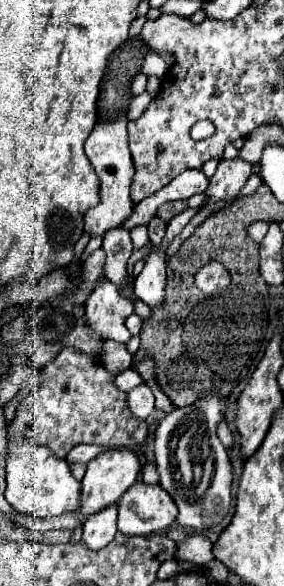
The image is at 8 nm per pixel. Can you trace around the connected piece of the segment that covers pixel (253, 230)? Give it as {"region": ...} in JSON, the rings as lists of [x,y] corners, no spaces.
{"region":[[[267,221],[251,223],[251,225],[249,225],[249,229],[247,229],[249,239],[251,239],[251,241],[255,241],[255,243],[261,243],[261,241],[263,241],[263,237],[265,237],[265,233],[267,233]]]}

